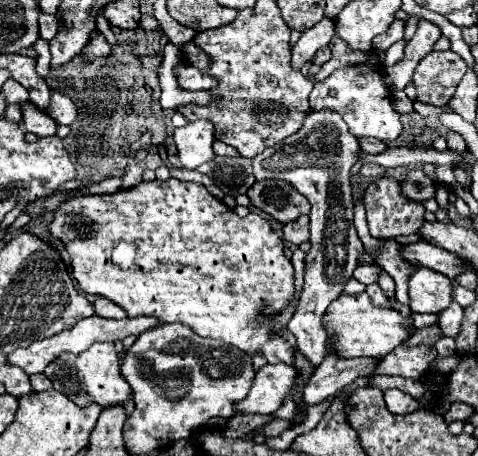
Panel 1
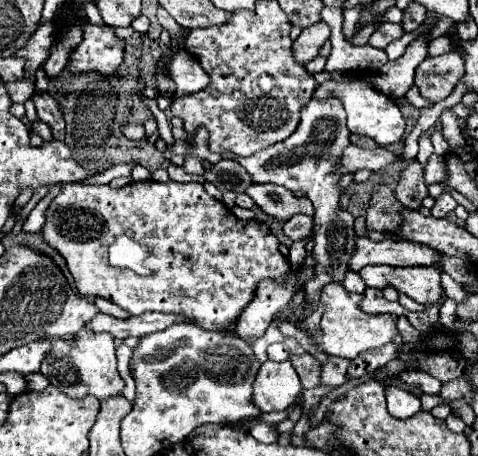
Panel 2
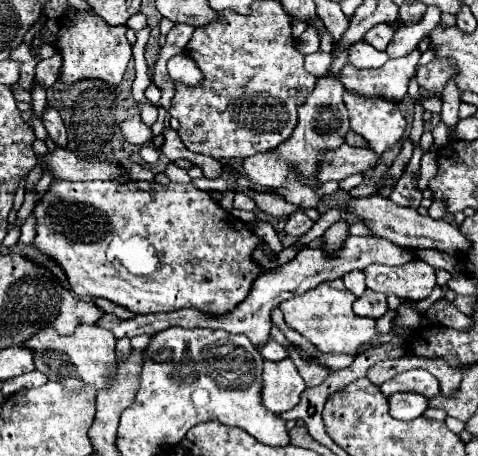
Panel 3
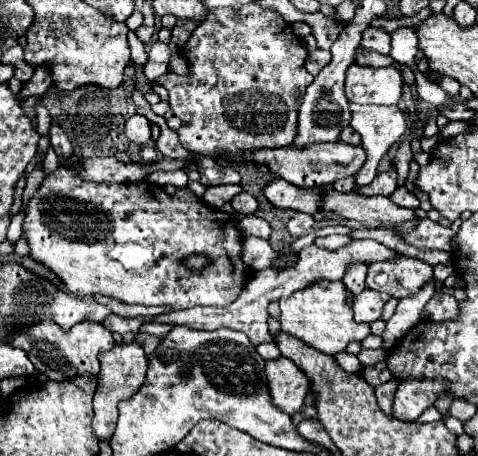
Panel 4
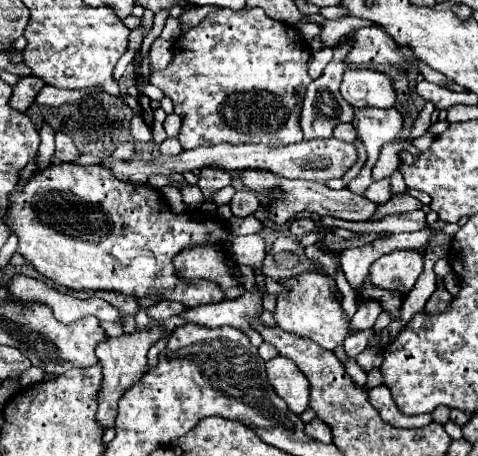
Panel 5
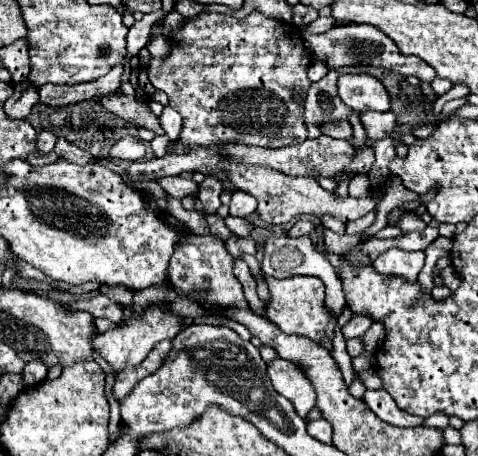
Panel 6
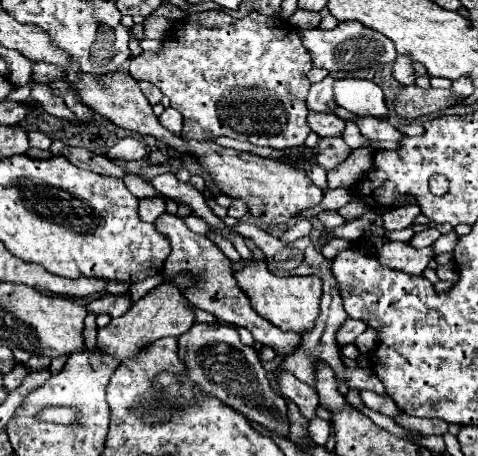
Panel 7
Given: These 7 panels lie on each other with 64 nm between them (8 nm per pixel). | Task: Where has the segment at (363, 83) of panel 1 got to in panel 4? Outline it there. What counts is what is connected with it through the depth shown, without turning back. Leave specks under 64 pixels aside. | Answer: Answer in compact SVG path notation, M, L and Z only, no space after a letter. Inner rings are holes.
M350 102L350 112L352 112L350 126L360 134L362 146L368 152L366 164L356 174L356 184L362 186L362 184L370 184L376 178L376 168L380 164L380 158L406 132L406 118L404 118L404 114L402 114L402 110L398 106L380 106L380 104L356 104L356 102Z

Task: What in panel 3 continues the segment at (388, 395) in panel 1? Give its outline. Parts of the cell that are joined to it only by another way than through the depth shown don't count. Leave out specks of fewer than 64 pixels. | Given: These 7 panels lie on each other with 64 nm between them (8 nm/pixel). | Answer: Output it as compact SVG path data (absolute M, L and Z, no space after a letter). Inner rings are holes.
M396 392L390 396L390 416L396 420L414 420L426 410L426 396L414 392Z

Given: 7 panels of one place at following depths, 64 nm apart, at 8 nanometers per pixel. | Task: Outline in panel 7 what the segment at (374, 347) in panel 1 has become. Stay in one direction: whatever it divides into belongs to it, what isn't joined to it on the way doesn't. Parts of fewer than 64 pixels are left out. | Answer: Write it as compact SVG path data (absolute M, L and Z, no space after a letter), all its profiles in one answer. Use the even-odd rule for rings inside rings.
M250 262L236 274L238 286L246 292L246 296L252 302L252 308L278 326L280 330L288 332L300 332L306 334L314 328L318 316L320 316L320 298L322 298L322 280L318 276L286 276L278 278L268 272L266 262Z

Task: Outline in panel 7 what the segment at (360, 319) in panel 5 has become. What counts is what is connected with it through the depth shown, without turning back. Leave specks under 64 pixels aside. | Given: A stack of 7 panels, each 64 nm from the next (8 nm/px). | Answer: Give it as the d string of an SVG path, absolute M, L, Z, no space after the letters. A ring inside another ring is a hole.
M346 318L346 322L340 326L338 334L336 334L336 344L338 346L346 346L350 342L354 342L368 326L362 322L362 320L352 320L352 318Z

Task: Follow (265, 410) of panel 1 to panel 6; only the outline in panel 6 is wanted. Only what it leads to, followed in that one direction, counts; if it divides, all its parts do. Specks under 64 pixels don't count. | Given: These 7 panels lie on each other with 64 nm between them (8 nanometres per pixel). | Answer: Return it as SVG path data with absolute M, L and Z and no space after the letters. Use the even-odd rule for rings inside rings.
M276 358L268 364L268 376L274 390L294 404L298 416L306 418L306 414L314 408L316 394L310 380L300 372L300 368L288 360Z

